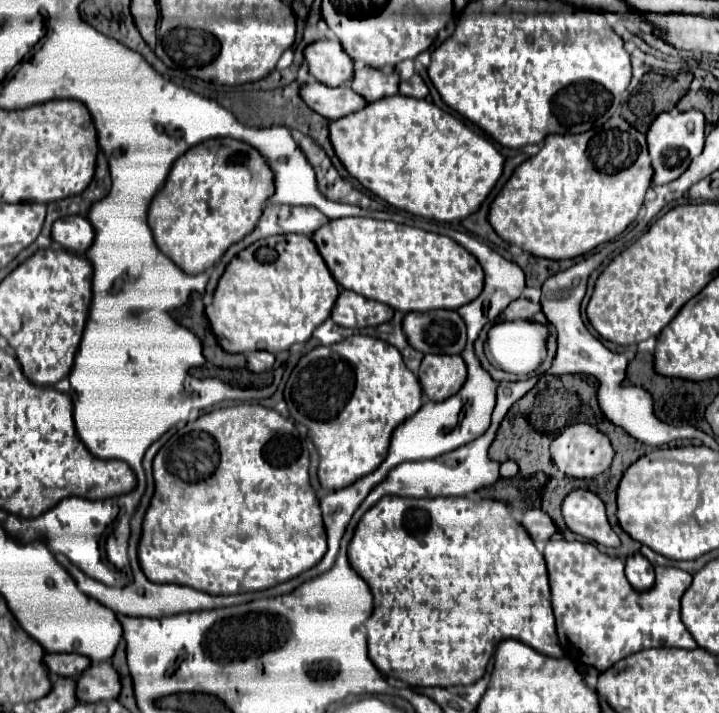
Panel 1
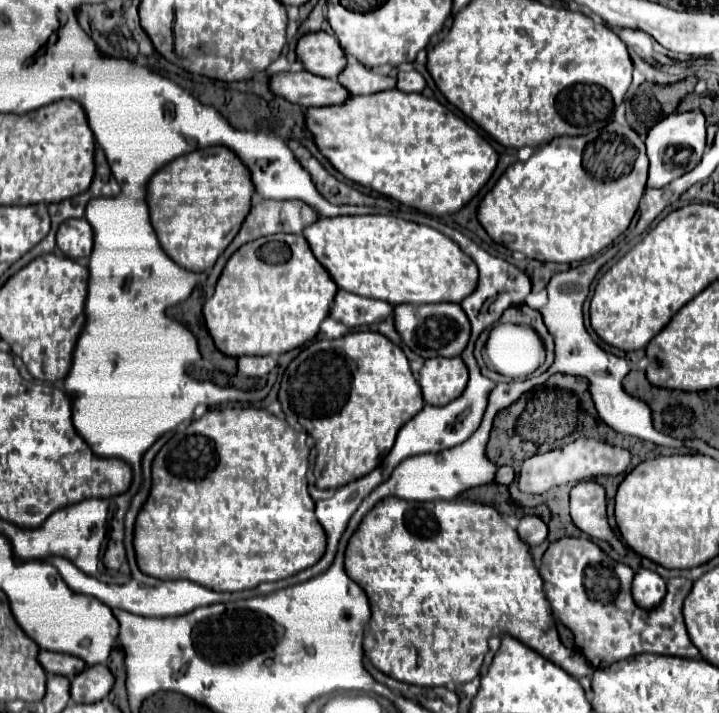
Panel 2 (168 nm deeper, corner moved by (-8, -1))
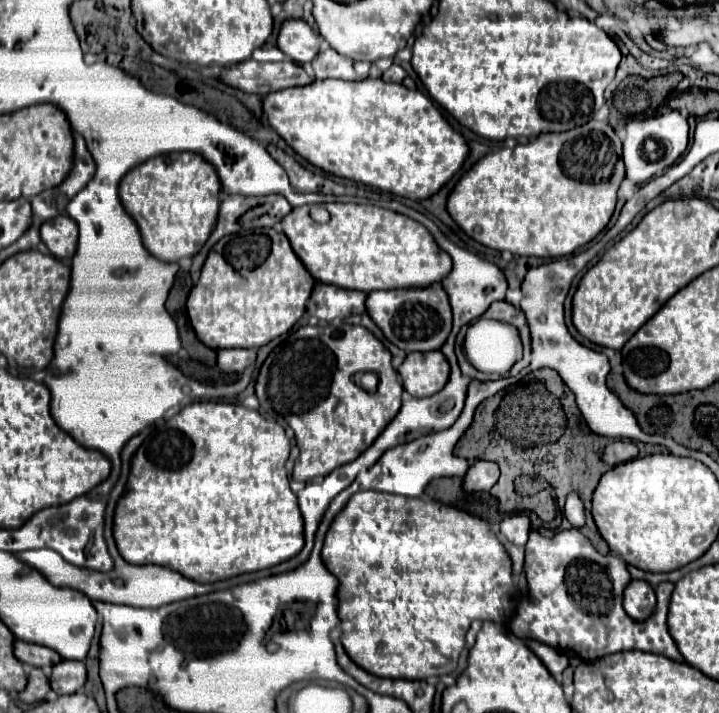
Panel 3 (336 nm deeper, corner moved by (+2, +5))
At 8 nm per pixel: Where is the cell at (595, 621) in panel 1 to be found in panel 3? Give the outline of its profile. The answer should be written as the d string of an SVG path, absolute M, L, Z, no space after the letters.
M563 530L553 538L531 532L525 544L525 576L529 598L519 598L517 612L509 620L509 630L519 638L541 640L553 648L571 650L585 662L621 650L657 652L677 662L685 662L667 628L667 608L673 582L657 586L657 606L647 620L633 620L621 604L621 578L625 578L625 562L615 556L601 556L589 538L579 530Z

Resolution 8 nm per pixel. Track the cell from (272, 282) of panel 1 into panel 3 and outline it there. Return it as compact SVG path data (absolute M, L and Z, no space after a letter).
M255 228L225 236L213 246L201 268L199 282L193 286L187 298L187 314L199 340L213 350L261 348L277 336L287 334L301 320L313 286L315 278L307 272L301 260L297 260L287 236L277 228Z

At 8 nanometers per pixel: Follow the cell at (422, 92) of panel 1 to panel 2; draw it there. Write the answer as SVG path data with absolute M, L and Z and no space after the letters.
M399 70L397 88L403 90L403 92L421 92L425 88L425 80L417 70L411 70L411 72Z

